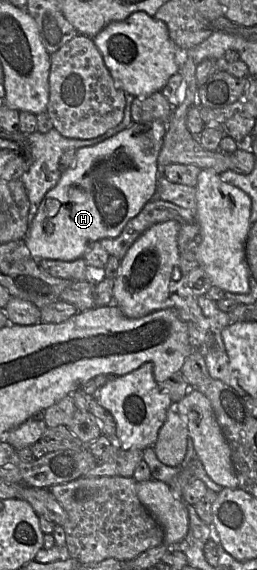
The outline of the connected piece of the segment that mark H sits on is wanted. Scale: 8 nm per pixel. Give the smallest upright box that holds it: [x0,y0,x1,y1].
[22,120,167,261]

